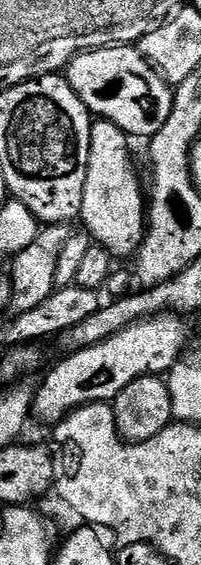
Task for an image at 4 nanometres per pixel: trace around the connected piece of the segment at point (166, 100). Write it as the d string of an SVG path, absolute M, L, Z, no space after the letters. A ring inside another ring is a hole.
M133 46L93 48L73 58L67 69L71 90L94 117L110 120L130 138L151 138L171 115L174 89Z

